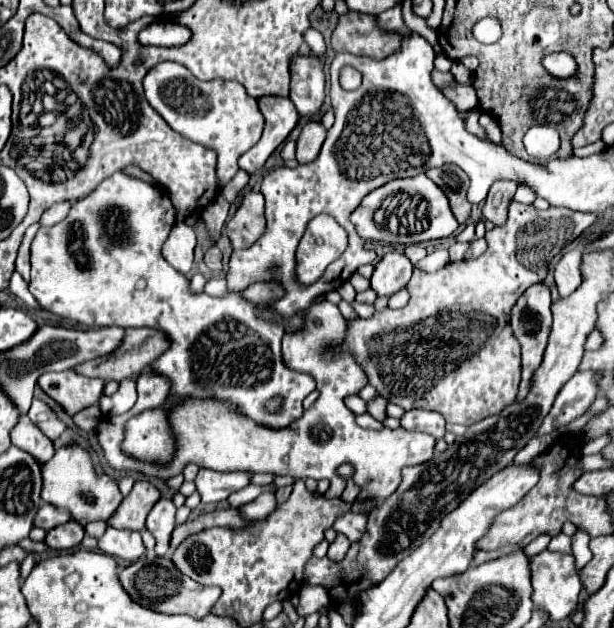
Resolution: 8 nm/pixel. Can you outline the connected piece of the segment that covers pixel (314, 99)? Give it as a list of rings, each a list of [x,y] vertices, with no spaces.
[[[297,56],[291,62],[291,102],[299,116],[311,118],[319,114],[325,100],[325,72],[323,60],[309,56]]]

